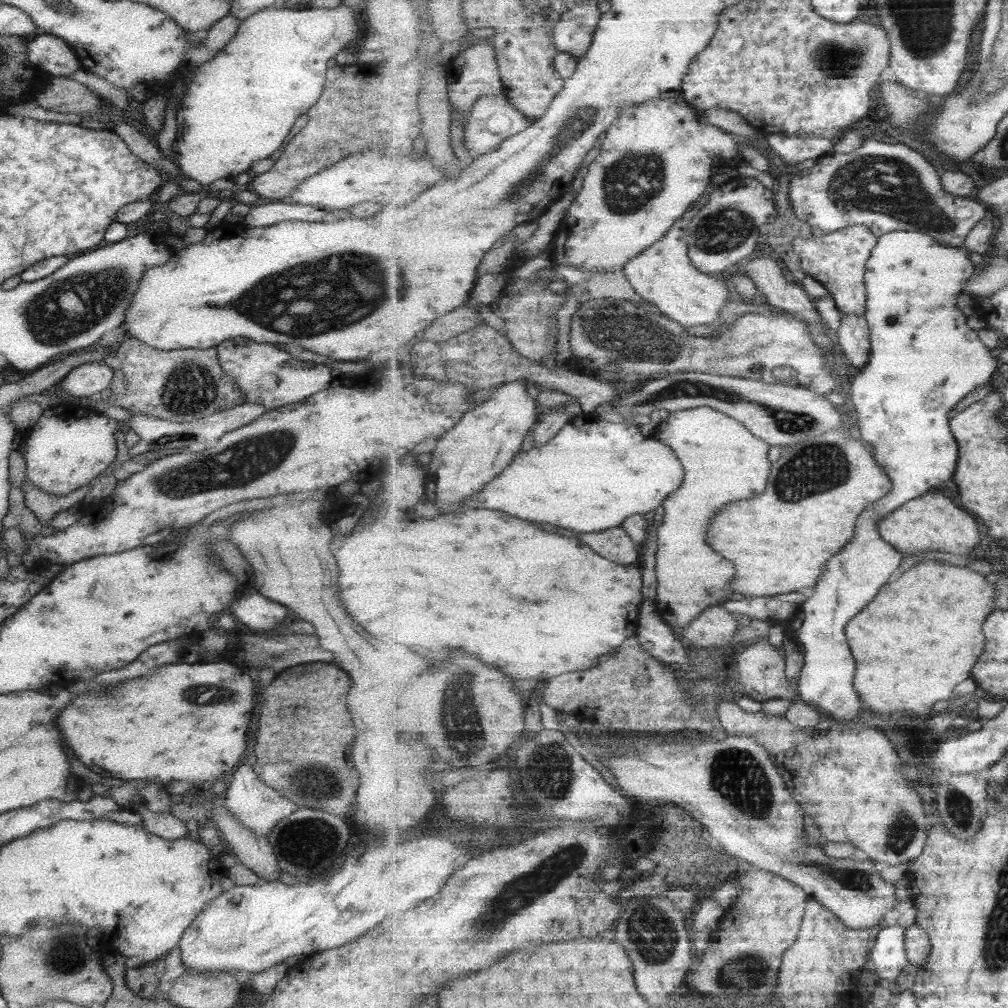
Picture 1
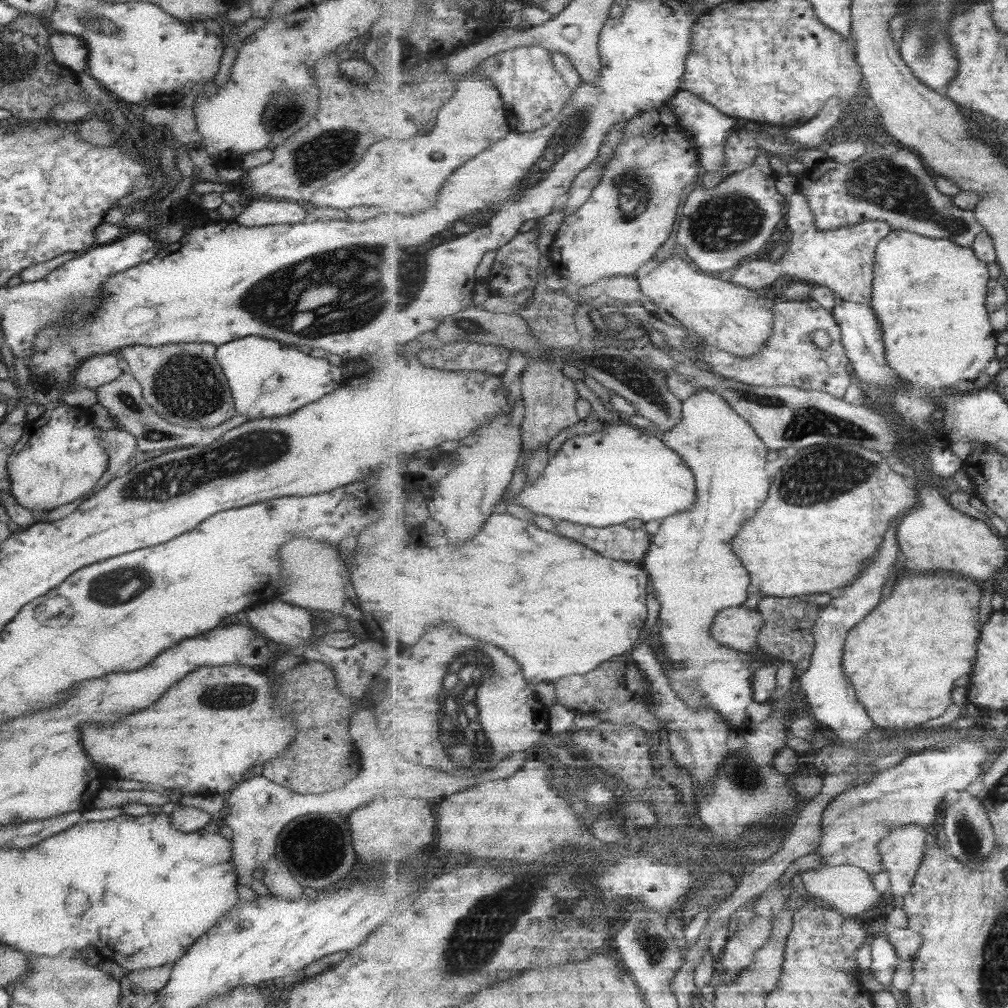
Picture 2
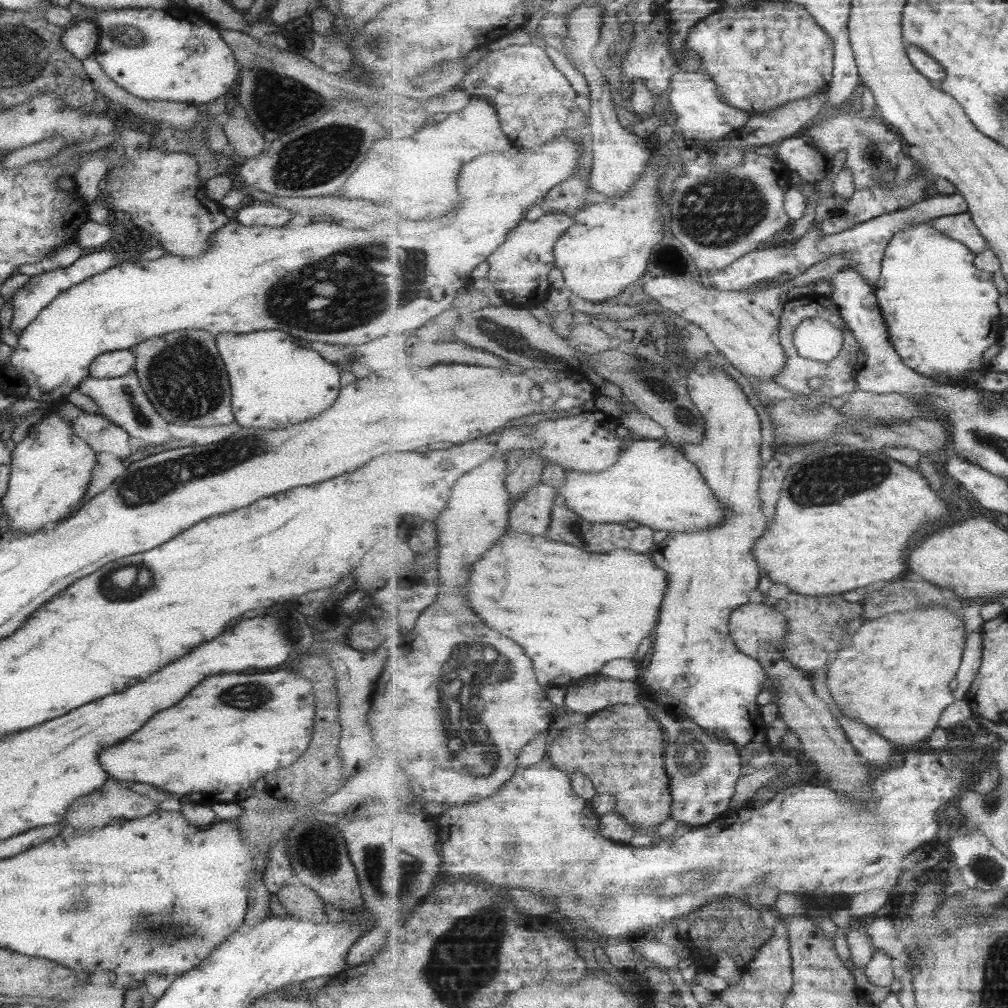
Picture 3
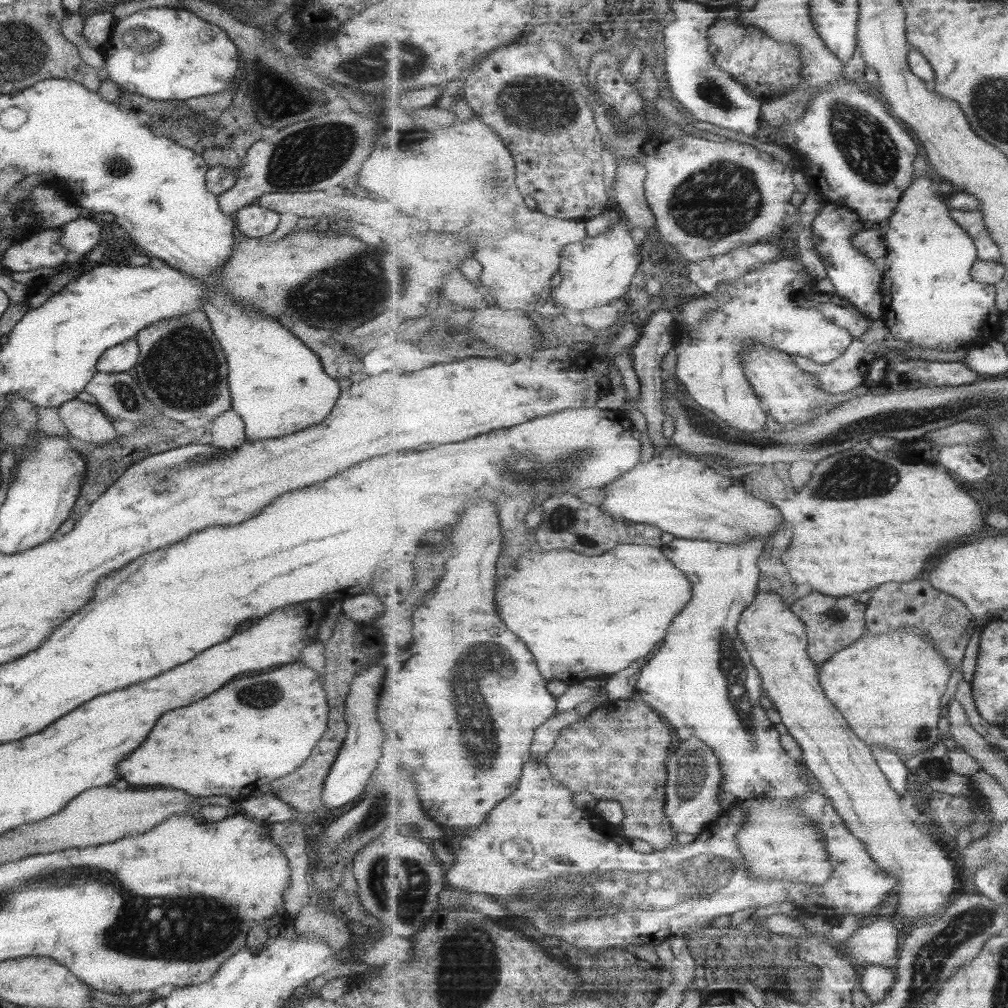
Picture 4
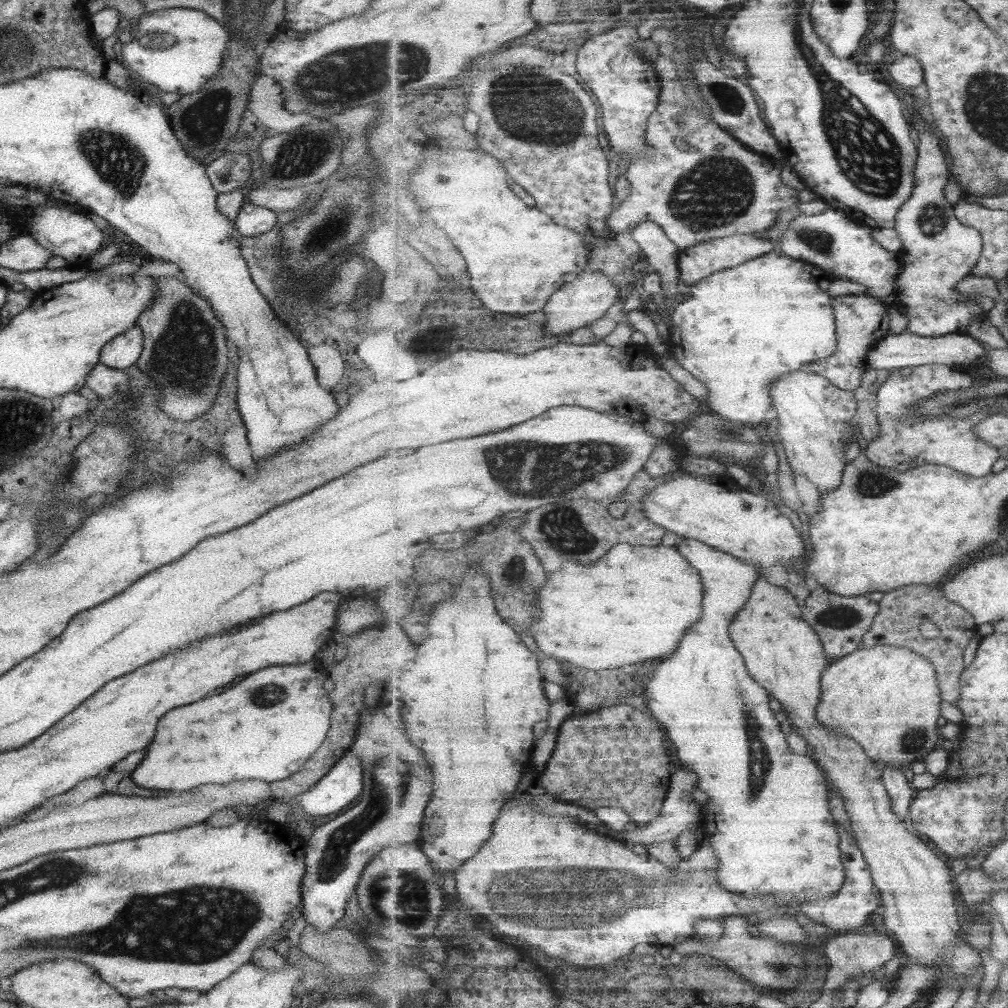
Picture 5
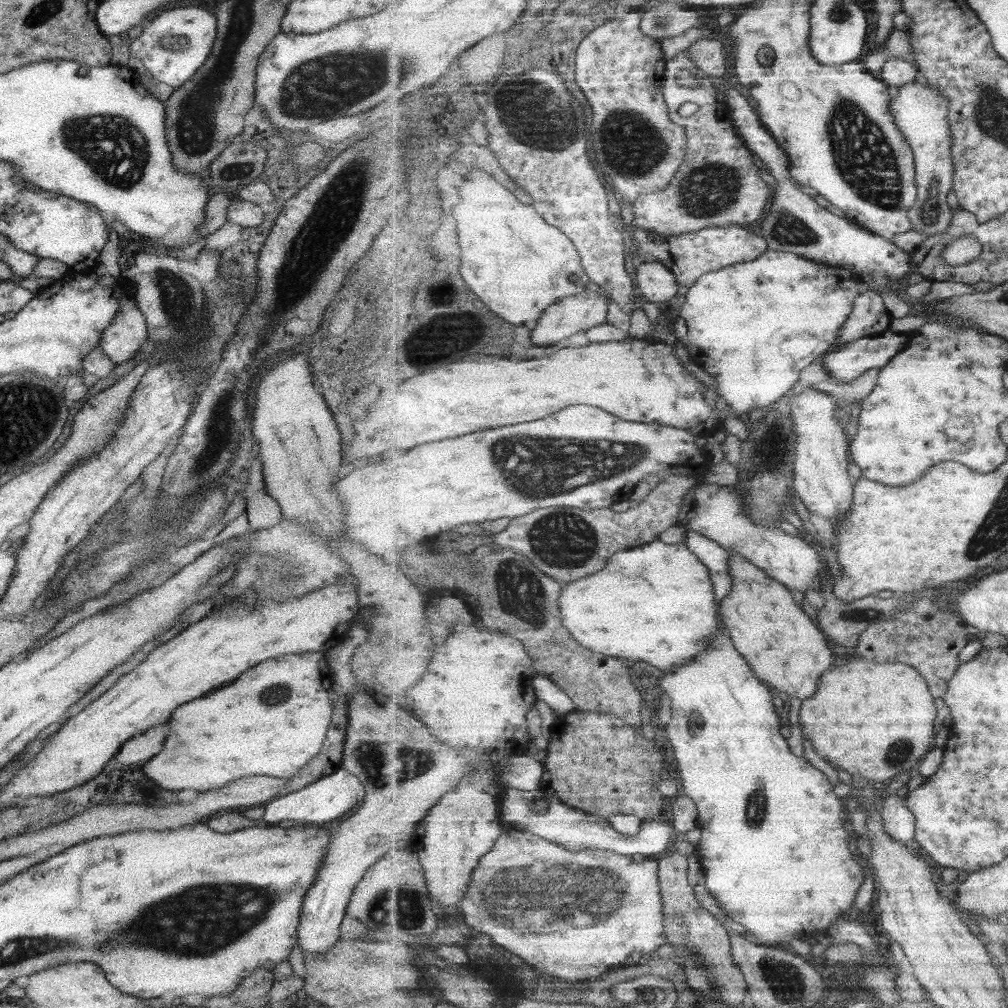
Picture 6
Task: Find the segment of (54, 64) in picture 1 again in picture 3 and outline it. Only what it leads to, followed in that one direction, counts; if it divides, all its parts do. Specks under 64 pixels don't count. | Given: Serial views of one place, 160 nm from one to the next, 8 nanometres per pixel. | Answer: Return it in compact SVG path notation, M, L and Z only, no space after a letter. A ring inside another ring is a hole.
M78 21L73 27L65 30L61 35L61 46L75 56L77 60L83 62L90 57L99 40L99 33L93 21Z

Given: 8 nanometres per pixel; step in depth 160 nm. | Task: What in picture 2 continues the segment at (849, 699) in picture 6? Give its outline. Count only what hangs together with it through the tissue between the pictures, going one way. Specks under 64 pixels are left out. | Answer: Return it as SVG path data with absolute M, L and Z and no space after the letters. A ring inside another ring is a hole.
M939 572L935 574L914 574L913 577L906 577L898 581L892 587L891 591L886 593L885 598L882 599L879 608L875 608L875 612L871 612L871 616L867 616L867 620L863 620L863 624L859 624L859 628L851 629L851 636L847 638L847 647L844 648L843 657L843 670L859 696L859 700L863 702L863 706L869 712L869 716L875 720L877 726L881 728L899 728L899 732L906 732L909 728L919 728L927 720L939 718L945 714L945 710L953 703L953 696L951 688L955 688L959 678L968 676L975 666L978 656L978 640L982 636L981 620L979 620L979 602L981 602L981 584L973 581L967 577L956 575L947 575L946 573Z

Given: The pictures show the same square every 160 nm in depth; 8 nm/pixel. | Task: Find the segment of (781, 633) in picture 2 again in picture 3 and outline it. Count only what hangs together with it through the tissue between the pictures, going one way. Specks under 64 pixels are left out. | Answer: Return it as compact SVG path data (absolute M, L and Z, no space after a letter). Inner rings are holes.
M789 593L777 600L774 607L786 616L788 634L786 635L786 655L804 672L813 670L828 671L828 666L842 647L848 642L854 627L862 620L864 613L860 601L847 602L843 595L805 596Z

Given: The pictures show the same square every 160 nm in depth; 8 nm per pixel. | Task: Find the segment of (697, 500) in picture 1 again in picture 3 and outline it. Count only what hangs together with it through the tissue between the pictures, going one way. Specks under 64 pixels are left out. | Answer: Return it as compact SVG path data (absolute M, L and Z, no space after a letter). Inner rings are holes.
M704 354L700 361L684 359L688 367L687 387L689 396L701 416L705 417L705 440L699 444L683 444L687 460L693 462L706 478L707 484L714 490L715 496L728 508L728 514L722 522L710 526L705 531L677 532L667 534L665 540L656 544L652 555L664 571L667 571L670 586L667 591L667 604L663 604L663 616L654 629L653 656L645 670L640 672L642 693L640 702L648 700L657 706L663 706L671 714L687 716L702 726L708 734L728 740L735 745L743 764L750 762L759 748L768 746L767 724L760 713L758 696L762 694L769 679L763 665L752 656L747 656L735 642L730 629L733 611L749 603L751 592L760 585L762 570L754 553L754 546L767 530L767 516L763 512L763 503L759 500L759 482L761 482L761 422L757 410L749 404L748 396L725 370L721 369L715 356ZM700 366L710 368L708 373L700 373ZM663 702L663 704L659 704Z

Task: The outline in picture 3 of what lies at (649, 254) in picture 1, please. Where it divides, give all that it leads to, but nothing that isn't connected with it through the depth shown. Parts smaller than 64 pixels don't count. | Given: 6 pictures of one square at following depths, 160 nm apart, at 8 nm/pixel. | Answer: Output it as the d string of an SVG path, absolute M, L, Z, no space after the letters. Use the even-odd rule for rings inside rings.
M849 252L834 254L827 260L818 262L801 276L789 277L780 287L762 291L719 290L702 282L677 280L671 276L651 276L644 284L644 289L653 301L659 302L662 310L676 313L702 328L719 353L741 373L751 374L758 380L773 381L786 367L786 350L780 339L780 318L786 304L792 299L793 291L799 287L815 285L821 279L832 284L831 280L845 268L849 259Z

